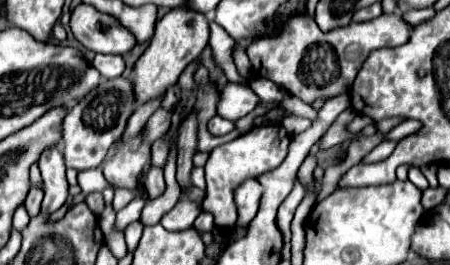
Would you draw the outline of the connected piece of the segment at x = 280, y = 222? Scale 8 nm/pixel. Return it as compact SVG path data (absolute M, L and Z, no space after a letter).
M300 181L294 185L292 193L286 197L286 201L282 203L277 213L277 225L283 235L283 245L285 242L290 242L291 245L291 221L294 217L294 211L298 207L298 203L302 201L302 197L306 195L306 189L300 185Z

